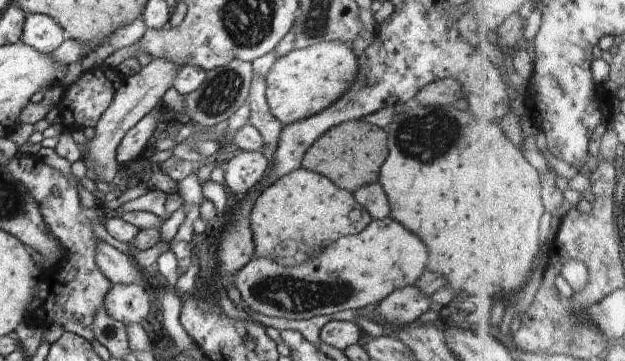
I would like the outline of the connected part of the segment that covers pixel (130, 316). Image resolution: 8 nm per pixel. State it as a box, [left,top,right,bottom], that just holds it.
[103,283,152,324]

